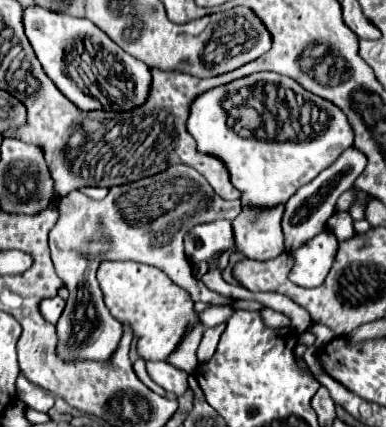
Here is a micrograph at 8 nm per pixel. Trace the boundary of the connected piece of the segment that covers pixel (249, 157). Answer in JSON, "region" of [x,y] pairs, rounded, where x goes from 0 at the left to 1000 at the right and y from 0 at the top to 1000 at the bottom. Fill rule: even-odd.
{"region":[[[645,176],[630,185],[614,185],[593,199],[547,208],[526,222],[516,222],[495,246],[495,269],[484,279],[484,307],[505,321],[516,354],[547,358],[588,382],[588,396],[598,405],[598,429],[630,447],[630,480],[661,480],[661,485],[707,485],[723,475],[738,475],[775,438],[801,429],[811,415],[821,415],[842,391],[852,391],[899,344],[915,340],[920,316],[904,297],[899,269],[847,232],[832,232],[785,204],[769,204],[769,222],[780,213],[780,227],[790,237],[806,237],[826,255],[847,265],[847,288],[811,326],[790,335],[718,335],[718,330],[676,330],[676,326],[645,326],[624,321],[609,302],[593,297],[593,265],[578,251],[578,237],[593,227],[598,213],[619,213],[624,204],[661,204],[671,194],[666,176]]]}

